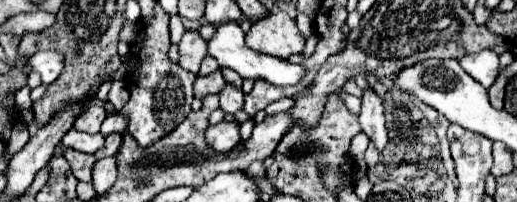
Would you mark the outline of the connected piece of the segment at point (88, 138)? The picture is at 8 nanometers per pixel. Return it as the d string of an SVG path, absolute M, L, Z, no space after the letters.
M70 129L64 137L62 137L62 143L66 147L72 147L76 151L82 151L82 153L96 153L102 145L104 145L104 137L100 133L84 133L84 131L74 131Z

